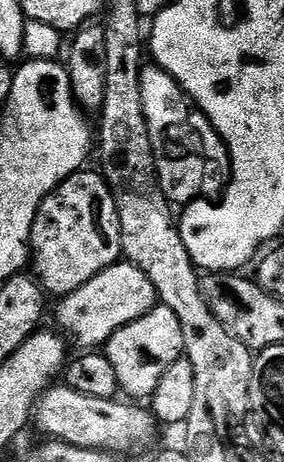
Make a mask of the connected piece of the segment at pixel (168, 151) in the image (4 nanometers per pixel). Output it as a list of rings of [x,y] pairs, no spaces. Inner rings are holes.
[[[154,64],[144,65],[141,72],[141,104],[149,124],[149,140],[153,140],[155,167],[165,196],[173,204],[194,202],[204,195],[215,196],[231,181],[231,158],[219,133],[187,93]],[[216,193],[216,194],[215,194]]]

